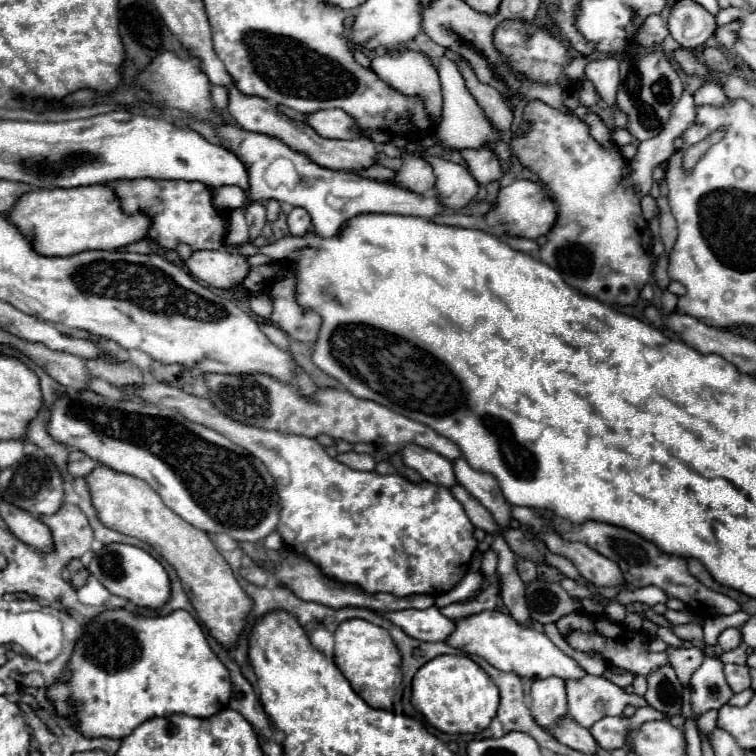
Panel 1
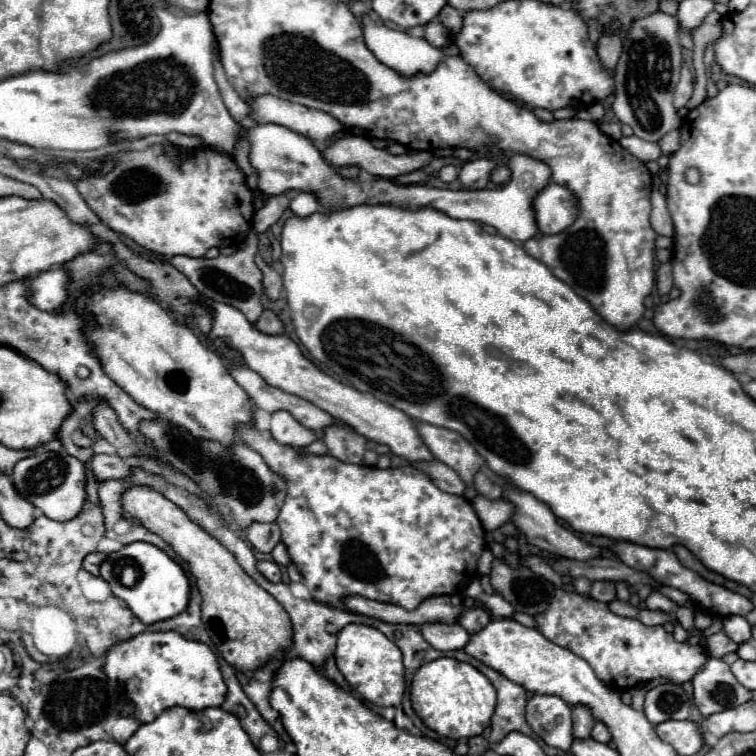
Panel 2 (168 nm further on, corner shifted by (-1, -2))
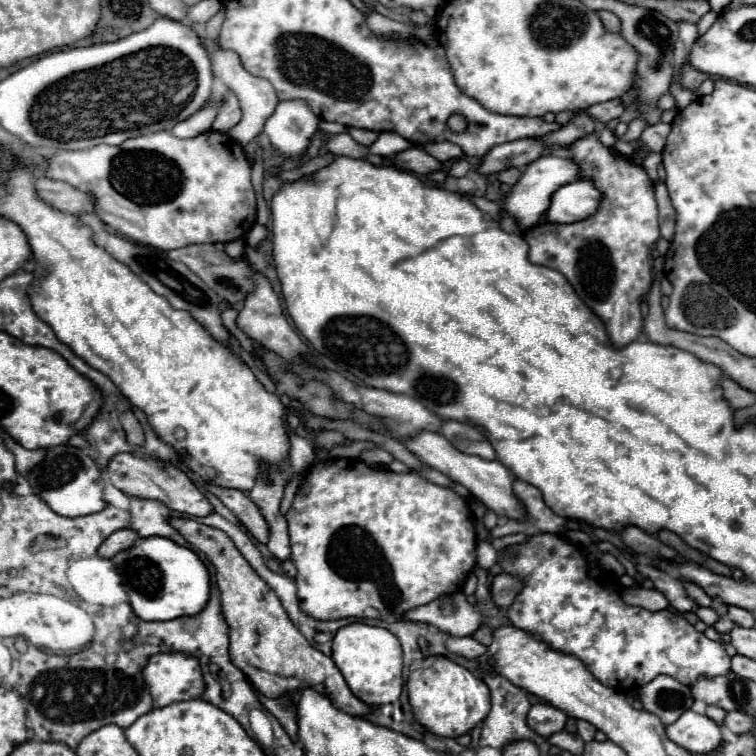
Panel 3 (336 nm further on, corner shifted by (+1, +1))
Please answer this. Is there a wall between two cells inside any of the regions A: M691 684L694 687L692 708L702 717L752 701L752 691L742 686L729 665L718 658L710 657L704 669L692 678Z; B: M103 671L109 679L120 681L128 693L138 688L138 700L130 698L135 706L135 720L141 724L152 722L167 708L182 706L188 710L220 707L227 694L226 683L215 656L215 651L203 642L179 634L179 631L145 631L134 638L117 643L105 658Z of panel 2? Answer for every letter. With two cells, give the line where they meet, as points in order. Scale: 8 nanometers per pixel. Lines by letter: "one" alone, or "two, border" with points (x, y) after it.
A: one
B: one

